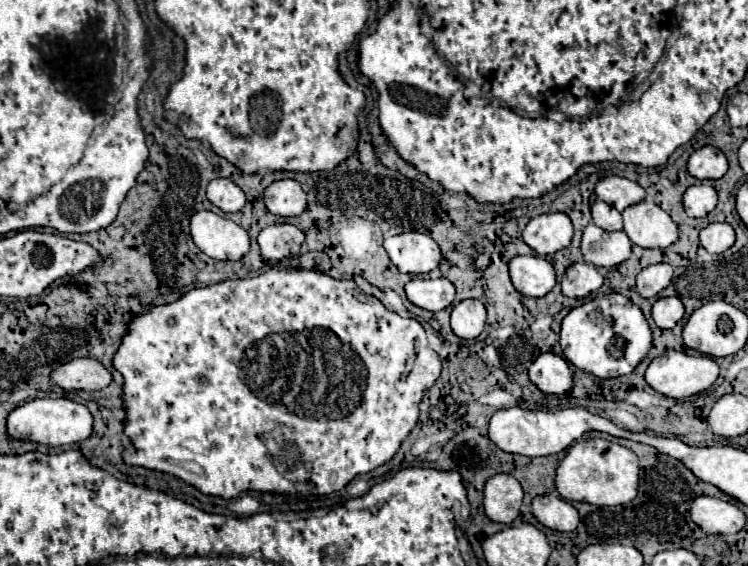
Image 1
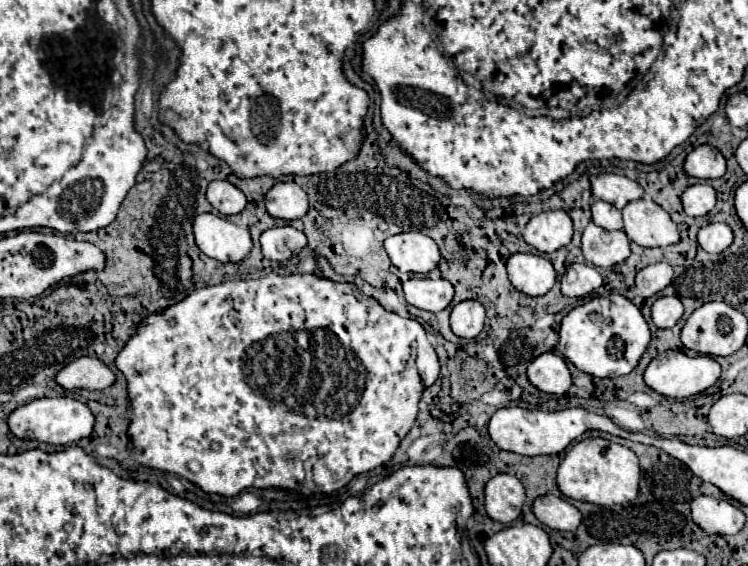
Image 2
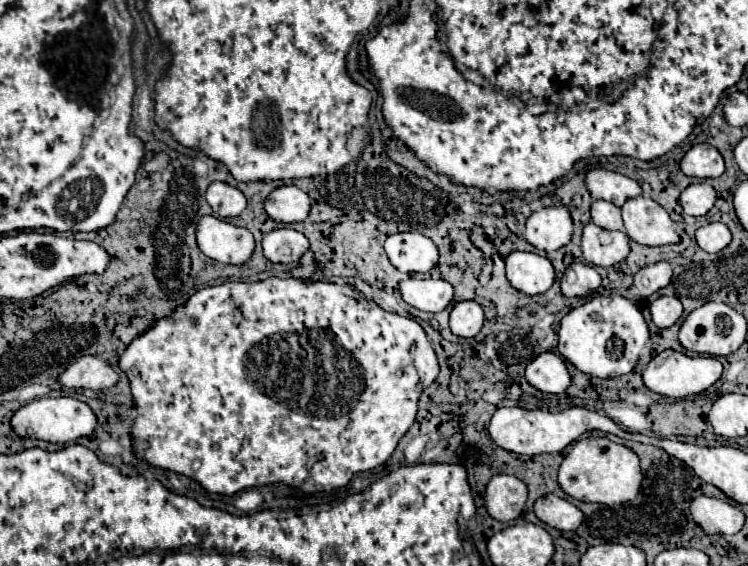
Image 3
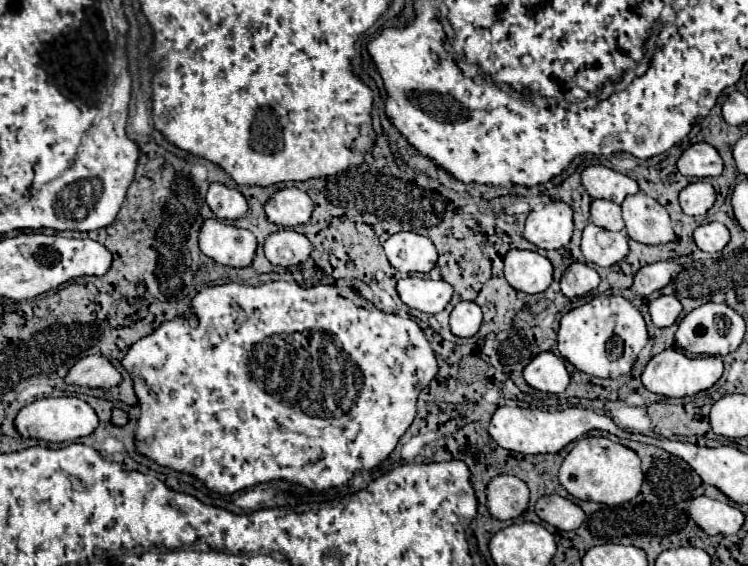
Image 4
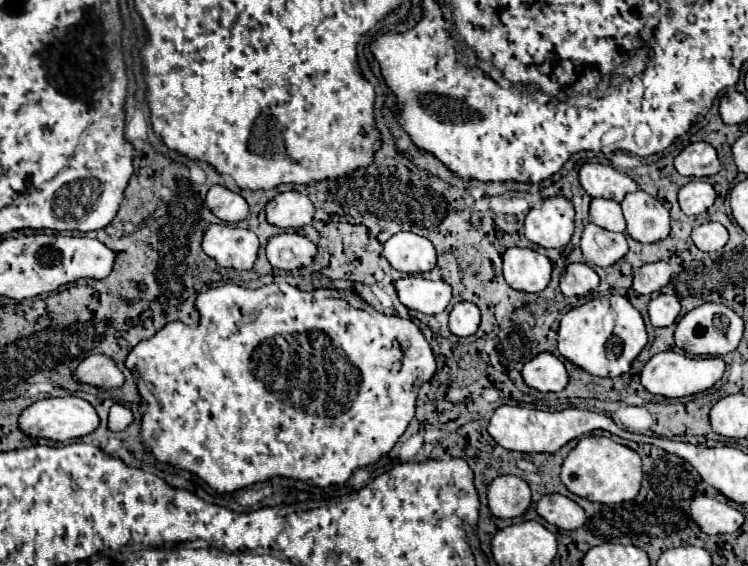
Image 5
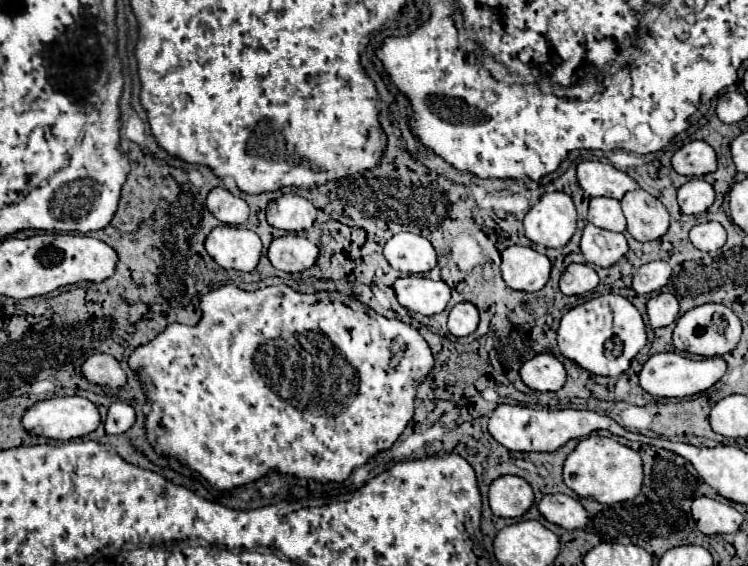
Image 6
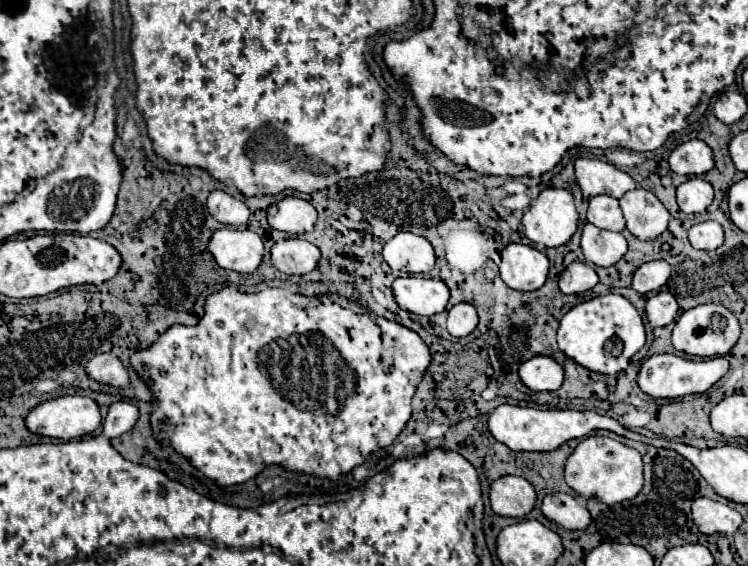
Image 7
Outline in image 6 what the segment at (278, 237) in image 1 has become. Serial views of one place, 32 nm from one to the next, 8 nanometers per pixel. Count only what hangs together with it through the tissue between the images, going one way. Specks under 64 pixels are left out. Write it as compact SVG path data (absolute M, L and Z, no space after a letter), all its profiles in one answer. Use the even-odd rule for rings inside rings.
M286 234L274 238L268 246L268 258L274 268L294 274L310 268L318 256L318 246L304 236Z

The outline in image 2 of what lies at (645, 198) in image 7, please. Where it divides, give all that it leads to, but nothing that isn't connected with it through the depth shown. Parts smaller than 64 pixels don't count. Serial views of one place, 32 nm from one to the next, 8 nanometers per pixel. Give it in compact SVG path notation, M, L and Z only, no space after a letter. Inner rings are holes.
M640 198L626 204L622 210L624 232L628 238L644 248L664 248L678 242L678 228L652 198Z

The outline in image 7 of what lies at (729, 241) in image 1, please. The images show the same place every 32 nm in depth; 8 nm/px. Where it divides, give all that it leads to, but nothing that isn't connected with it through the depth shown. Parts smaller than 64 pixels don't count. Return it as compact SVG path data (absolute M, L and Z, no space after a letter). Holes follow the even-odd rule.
M700 222L690 228L688 232L690 244L698 250L716 250L724 244L724 230L718 222Z

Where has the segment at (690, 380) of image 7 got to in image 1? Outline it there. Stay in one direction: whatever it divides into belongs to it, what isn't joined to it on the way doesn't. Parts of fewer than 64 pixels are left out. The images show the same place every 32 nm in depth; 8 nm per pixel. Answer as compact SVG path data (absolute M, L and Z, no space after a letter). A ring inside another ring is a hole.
M666 350L662 356L654 358L644 374L646 382L660 394L682 400L692 394L704 392L710 388L716 378L718 378L718 364L710 356L688 356L686 352L676 352L676 350Z

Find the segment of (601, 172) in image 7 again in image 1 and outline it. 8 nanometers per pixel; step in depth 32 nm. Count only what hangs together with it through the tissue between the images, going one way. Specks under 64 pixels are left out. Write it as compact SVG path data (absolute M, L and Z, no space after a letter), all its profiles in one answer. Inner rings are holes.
M608 176L608 178L600 180L596 184L594 192L596 192L598 200L614 206L618 212L646 200L646 192L638 182L632 182L628 178L620 178L620 176Z

